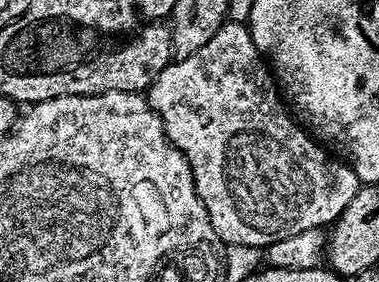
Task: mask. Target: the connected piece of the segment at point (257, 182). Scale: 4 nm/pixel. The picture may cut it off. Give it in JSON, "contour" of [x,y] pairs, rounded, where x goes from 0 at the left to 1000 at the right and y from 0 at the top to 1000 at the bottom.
{"contour":[[[602,74],[591,82],[583,103],[573,103],[573,117],[562,117],[562,131],[551,131],[551,145],[541,145],[541,160],[530,160],[530,174],[520,174],[520,188],[485,209],[464,206],[398,291],[398,305],[383,326],[383,348],[388,369],[425,415],[441,496],[499,571],[520,684],[551,755],[570,837],[580,851],[588,844],[591,865],[657,869],[702,883],[710,865],[741,855],[752,840],[805,826],[805,812],[860,809],[865,798],[881,794],[894,759],[910,741],[910,727],[921,727],[921,713],[931,713],[931,699],[947,681],[953,652],[947,631],[931,613],[931,599],[916,589],[913,574],[887,560],[881,546],[860,550],[852,539],[860,532],[773,418],[770,397],[731,305],[731,284],[691,188],[678,174],[662,128],[660,92],[649,78]]]}

